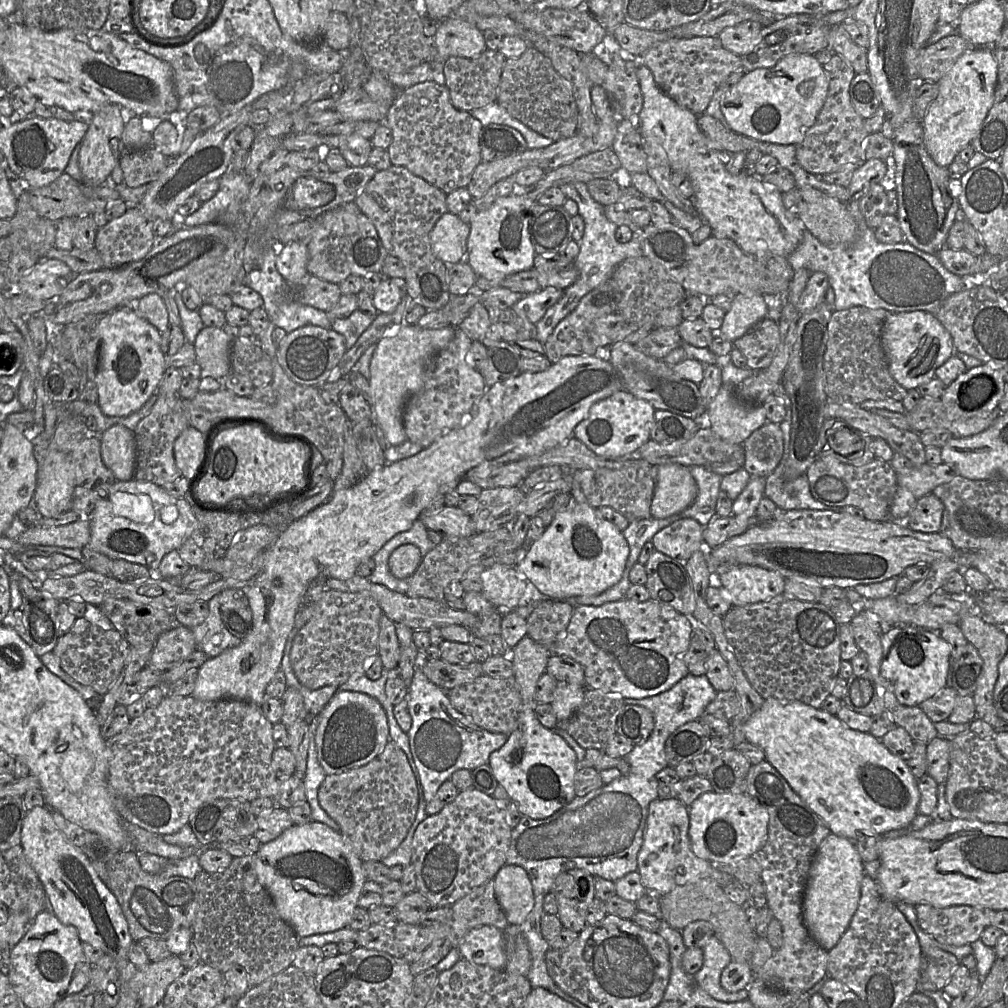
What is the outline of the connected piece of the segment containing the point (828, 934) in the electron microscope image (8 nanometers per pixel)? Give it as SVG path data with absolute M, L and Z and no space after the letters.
M834 833L824 838L809 869L803 895L803 920L812 938L826 951L836 946L847 930L859 904L865 874L864 862L851 840Z

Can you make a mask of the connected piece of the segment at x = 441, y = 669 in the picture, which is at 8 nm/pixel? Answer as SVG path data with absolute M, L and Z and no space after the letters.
M442 660L426 661L422 666L425 676L444 691L467 684L480 677L482 663L450 664Z

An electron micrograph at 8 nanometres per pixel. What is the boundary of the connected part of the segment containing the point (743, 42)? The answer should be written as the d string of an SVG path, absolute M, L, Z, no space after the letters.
M747 20L725 28L718 37L724 48L742 57L753 51L762 28L759 21Z

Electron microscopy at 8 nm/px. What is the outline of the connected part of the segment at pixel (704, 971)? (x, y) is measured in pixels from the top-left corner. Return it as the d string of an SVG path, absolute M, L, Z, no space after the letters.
M712 936L702 950L703 965L694 975L697 984L718 1001L738 1002L747 999L747 988L738 992L728 992L720 984L722 971L733 961L722 942L716 936Z

